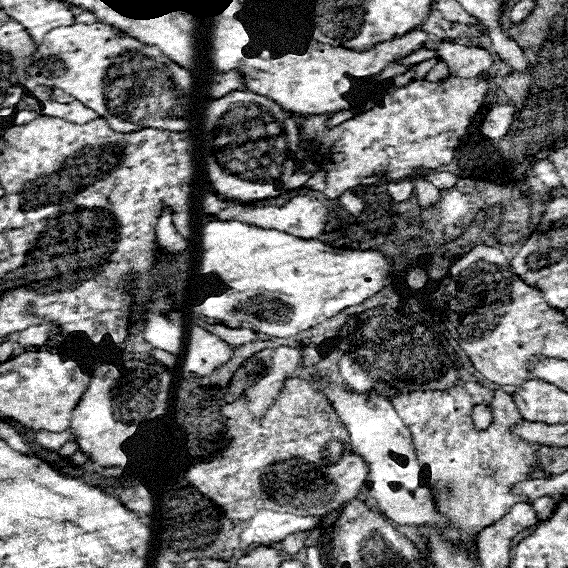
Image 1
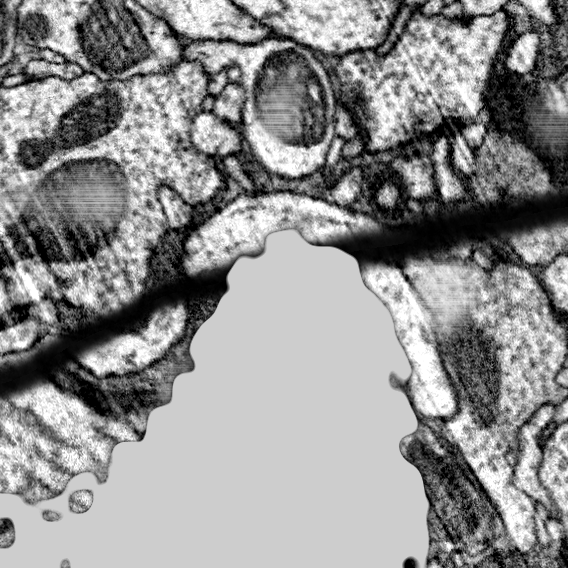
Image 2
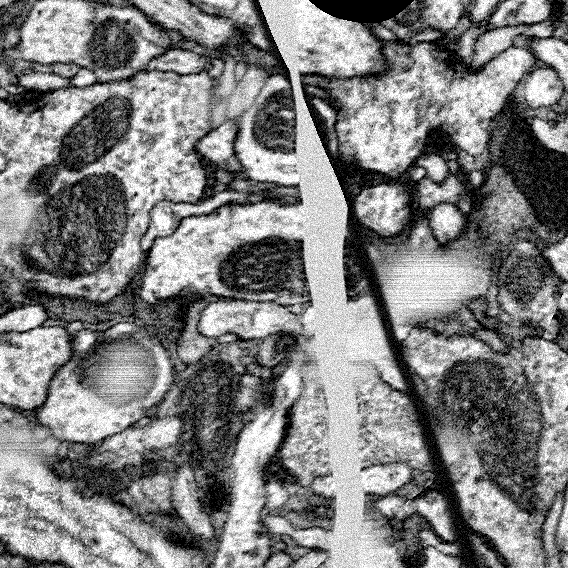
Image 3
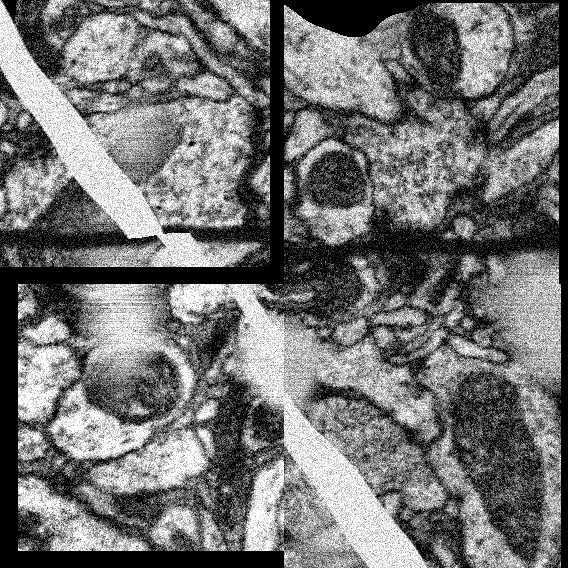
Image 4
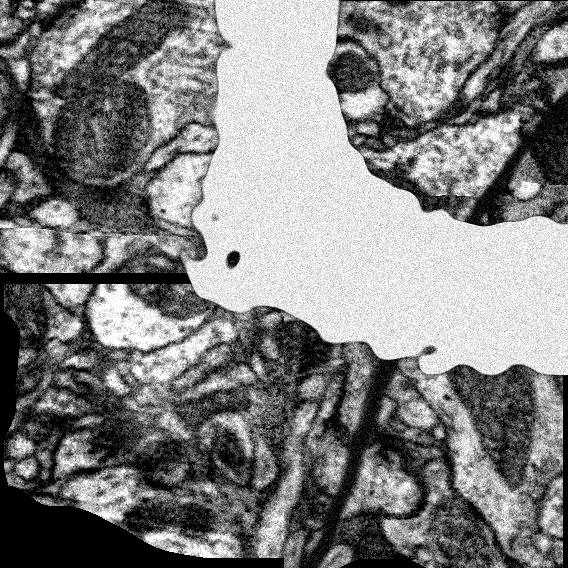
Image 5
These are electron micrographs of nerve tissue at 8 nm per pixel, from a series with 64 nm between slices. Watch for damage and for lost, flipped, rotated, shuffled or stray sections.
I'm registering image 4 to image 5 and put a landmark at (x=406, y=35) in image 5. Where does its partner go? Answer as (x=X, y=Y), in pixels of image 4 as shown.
(x=387, y=142)

